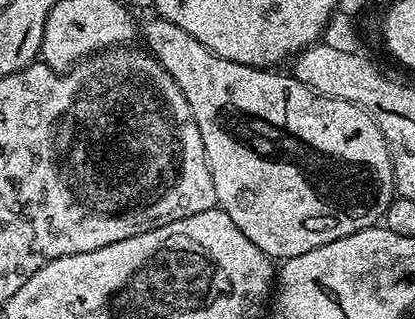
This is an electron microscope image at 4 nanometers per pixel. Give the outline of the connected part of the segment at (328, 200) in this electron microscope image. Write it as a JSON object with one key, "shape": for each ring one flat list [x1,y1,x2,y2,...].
{"shape":[[152,17,152,20,142,27,142,39,143,35,148,42,144,42,147,50,170,73,170,76,174,77,178,88,186,95,187,110,194,113,194,121,198,121,198,131,202,133,202,145,206,145,206,163,210,165,212,188,220,210,226,212,230,221,234,221,234,225,238,225,238,229,242,229,242,233,246,233,246,237,250,237,250,241,254,241,254,245,258,245,258,249,262,249,262,253,266,253,269,259,273,261,293,259,302,253,310,253,310,249,318,249,318,245,338,241,338,237,350,237,350,233,358,233,367,227,377,226,383,220,384,210,392,204,396,189,392,158,382,137,382,129,378,129,376,122,361,107,350,101,319,95,312,88,293,79,291,74,279,75,279,70,276,69,251,67,242,65,238,61,230,61,226,57,218,57,213,51,206,49,202,41,190,37,186,29,178,29,178,25,159,17]]}

